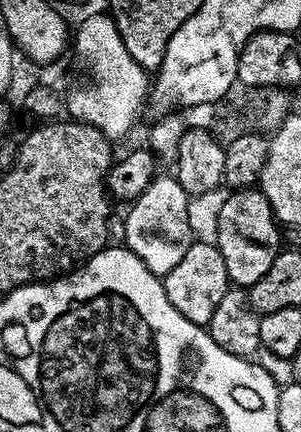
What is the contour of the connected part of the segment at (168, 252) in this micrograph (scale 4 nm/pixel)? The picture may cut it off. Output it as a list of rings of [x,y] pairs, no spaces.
[[[157,175],[136,200],[131,201],[128,217],[124,220],[123,243],[158,277],[164,277],[178,266],[186,250],[194,243],[192,216],[188,213],[190,197],[177,182],[175,175]]]

